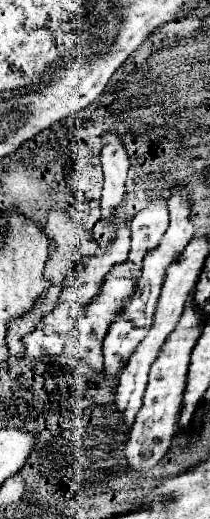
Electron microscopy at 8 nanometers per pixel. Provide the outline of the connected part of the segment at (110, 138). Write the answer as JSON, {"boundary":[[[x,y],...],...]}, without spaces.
{"boundary":[[[114,132],[104,134],[104,148],[100,154],[104,170],[104,190],[102,190],[102,220],[112,222],[116,208],[124,200],[124,182],[128,172],[128,154]]]}

